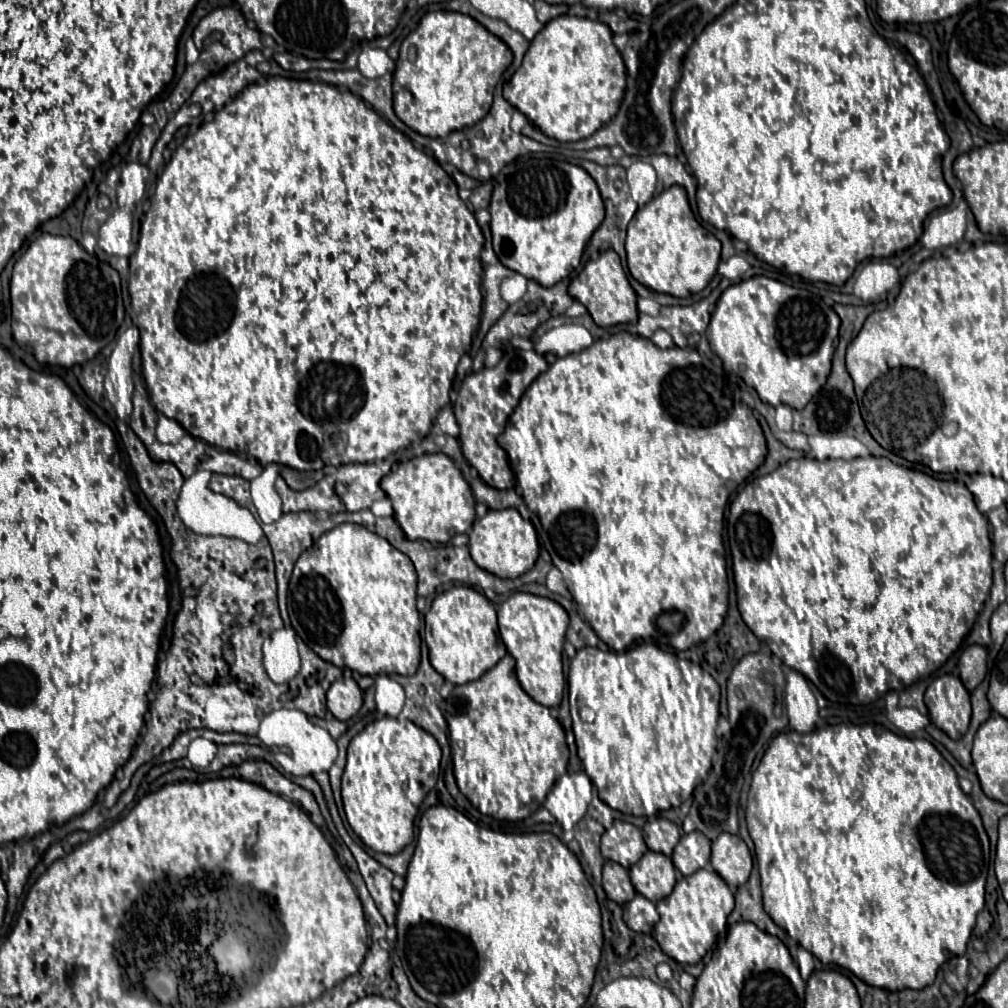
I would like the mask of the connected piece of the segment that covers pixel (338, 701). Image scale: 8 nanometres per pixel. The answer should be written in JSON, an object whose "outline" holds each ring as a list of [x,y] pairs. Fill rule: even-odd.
{"outline":[[[341,677],[327,691],[327,709],[339,721],[351,719],[363,705],[363,691],[353,677]]]}

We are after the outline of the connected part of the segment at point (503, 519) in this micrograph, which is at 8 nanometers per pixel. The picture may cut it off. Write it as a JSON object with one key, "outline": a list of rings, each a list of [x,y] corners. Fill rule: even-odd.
{"outline":[[[501,509],[487,511],[485,517],[473,523],[473,529],[469,531],[469,551],[481,569],[501,579],[517,579],[535,565],[539,557],[539,541],[535,527],[525,521],[517,509]]]}

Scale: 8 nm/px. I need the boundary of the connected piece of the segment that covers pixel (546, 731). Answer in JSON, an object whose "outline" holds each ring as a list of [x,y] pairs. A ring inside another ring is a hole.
{"outline":[[[505,655],[477,681],[455,685],[453,693],[447,697],[445,721],[449,727],[453,769],[459,791],[483,815],[495,817],[499,821],[521,821],[529,817],[543,805],[553,783],[567,771],[569,749],[565,743],[563,727],[547,707],[533,701],[521,689],[515,675],[515,661],[511,655]]]}

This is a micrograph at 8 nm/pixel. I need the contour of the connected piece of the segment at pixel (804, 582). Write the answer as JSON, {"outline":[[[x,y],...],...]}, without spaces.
{"outline":[[[869,455],[851,461],[843,461],[843,459],[817,461],[809,457],[791,459],[779,465],[775,471],[743,487],[743,491],[731,501],[727,531],[729,531],[729,547],[733,559],[733,579],[737,589],[737,607],[743,621],[759,641],[769,645],[773,655],[777,655],[787,667],[803,673],[833,703],[853,703],[853,705],[873,703],[889,691],[907,689],[911,683],[929,677],[961,645],[963,637],[973,627],[985,603],[985,597],[989,595],[991,589],[993,553],[991,553],[989,521],[977,509],[969,489],[957,481],[943,481],[925,475],[921,471],[905,469],[889,461],[887,457]]]}

